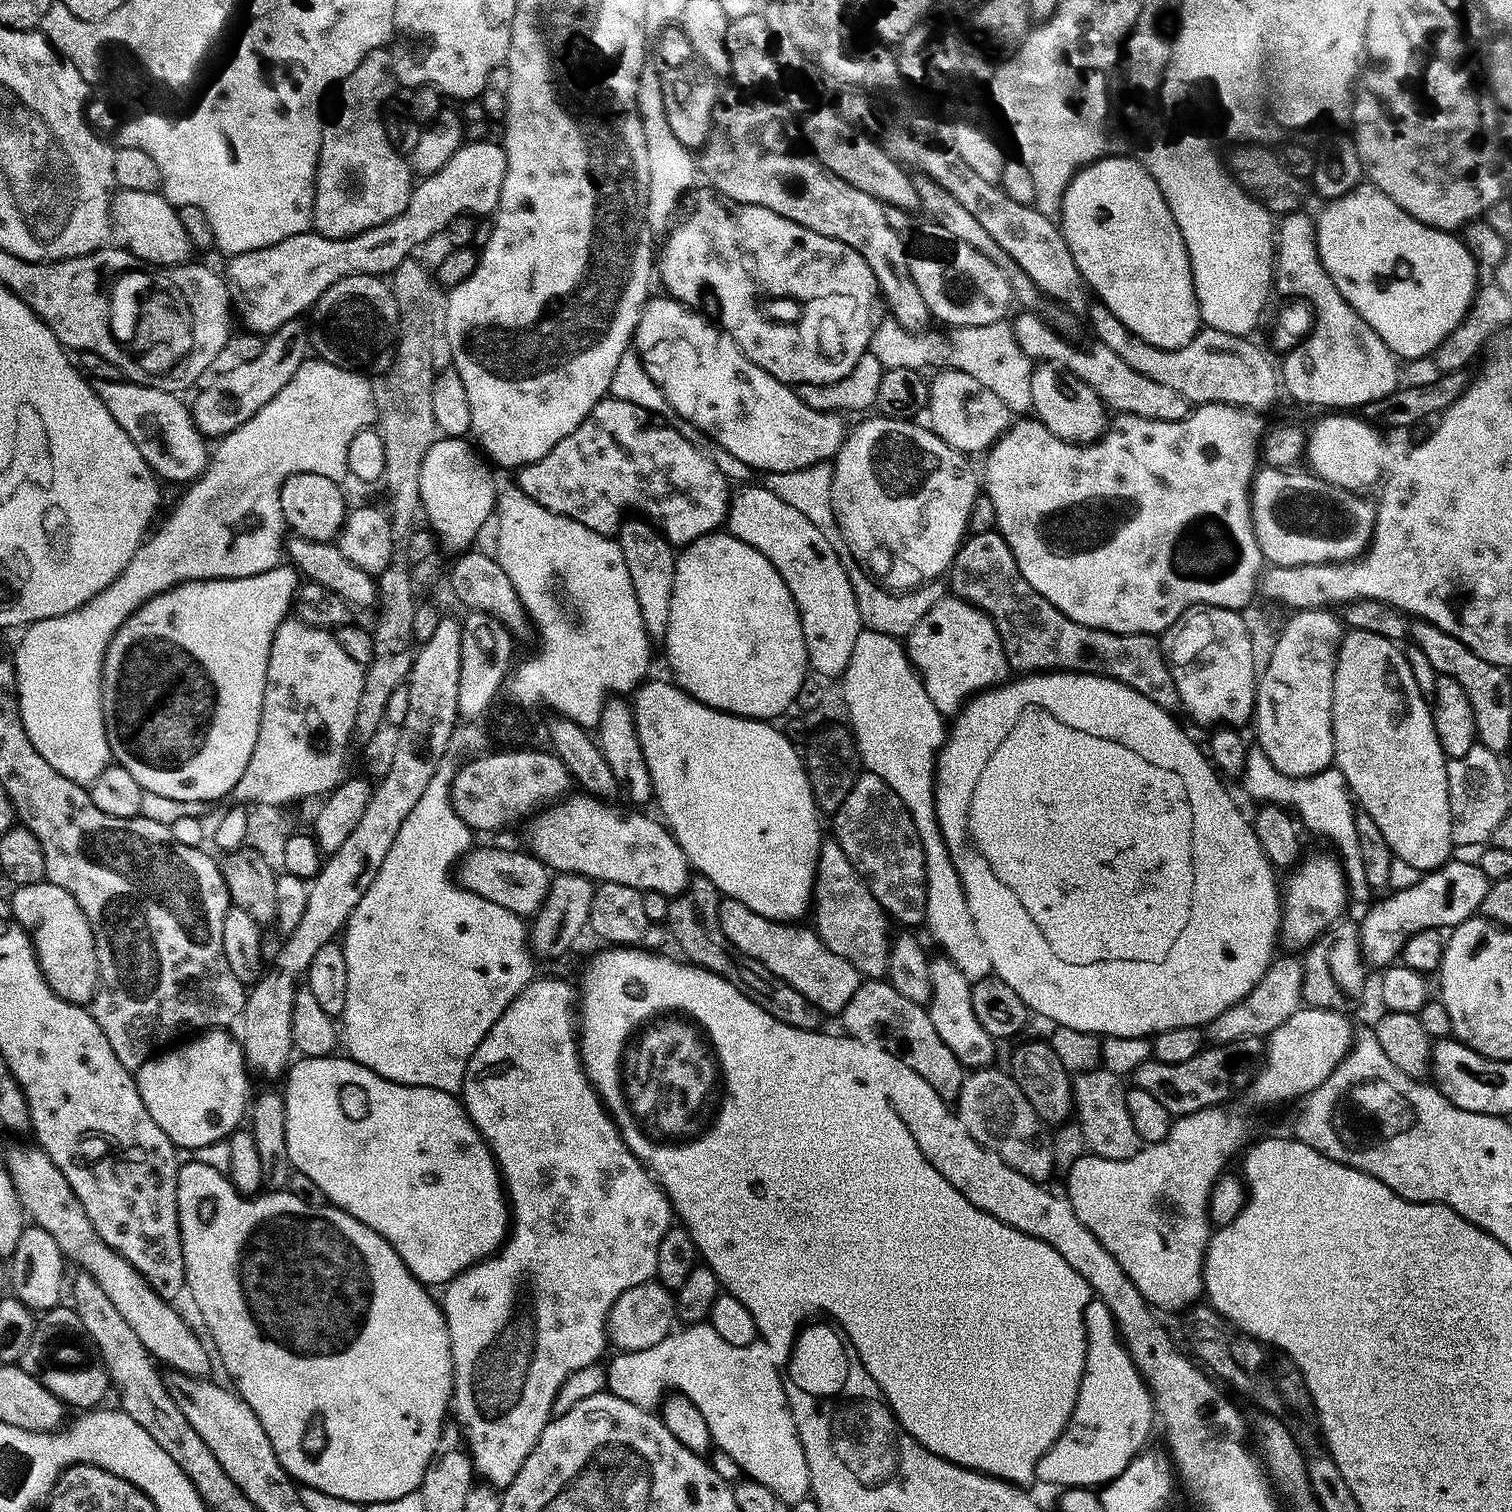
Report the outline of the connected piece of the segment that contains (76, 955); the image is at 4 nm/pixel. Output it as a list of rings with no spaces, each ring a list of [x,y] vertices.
[[[50,883],[16,888],[10,896],[12,915],[32,937],[36,957],[48,985],[66,1002],[91,1005],[100,987],[100,967],[94,930],[78,902],[66,890]]]

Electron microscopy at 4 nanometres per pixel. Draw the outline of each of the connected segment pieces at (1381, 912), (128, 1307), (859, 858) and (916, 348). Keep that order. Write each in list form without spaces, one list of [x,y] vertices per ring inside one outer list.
[[[1456,858],[1440,871],[1427,873],[1412,889],[1385,895],[1381,904],[1371,905],[1373,908],[1359,925],[1361,950],[1367,967],[1372,970],[1393,967],[1403,957],[1406,942],[1422,930],[1451,930],[1473,919],[1483,909],[1492,885],[1493,881],[1481,870],[1479,863],[1467,864]]]
[[[31,1147],[12,1148],[5,1156],[2,1156],[2,1163],[8,1167],[10,1178],[14,1182],[14,1190],[18,1190],[18,1198],[24,1207],[25,1217],[35,1227],[46,1230],[46,1234],[50,1234],[50,1238],[54,1238],[54,1242],[58,1242],[64,1257],[71,1263],[73,1260],[80,1272],[88,1272],[90,1278],[94,1278],[94,1282],[98,1282],[98,1286],[102,1286],[103,1293],[110,1298],[110,1302],[114,1302],[118,1314],[122,1314],[122,1318],[126,1318],[130,1330],[134,1330],[134,1334],[138,1334],[142,1346],[146,1346],[146,1350],[152,1355],[152,1359],[156,1361],[157,1365],[163,1366],[165,1369],[168,1367],[168,1370],[180,1372],[184,1376],[211,1377],[213,1375],[211,1373],[213,1357],[210,1352],[210,1357],[208,1357],[203,1342],[192,1333],[191,1326],[172,1309],[175,1307],[169,1301],[164,1300],[153,1291],[152,1287],[148,1285],[148,1280],[137,1271],[129,1260],[117,1254],[110,1246],[106,1246],[106,1242],[98,1234],[98,1230],[94,1230],[94,1222],[90,1222],[90,1214],[86,1214],[82,1202],[78,1202],[78,1194],[74,1194],[70,1182],[66,1182],[66,1174],[62,1174],[62,1170],[58,1170],[58,1166],[54,1166],[54,1162],[45,1154],[43,1148]]]
[[[871,774],[859,777],[850,790],[850,798],[842,802],[842,810],[834,817],[835,843],[842,846],[846,858],[858,870],[866,886],[874,894],[893,921],[905,924],[905,929],[916,930],[928,918],[926,900],[926,854],[922,850],[922,838],[918,838],[918,826],[906,810],[906,802],[886,786],[882,778]]]
[[[888,318],[888,321],[881,328],[879,325],[873,331],[870,354],[874,358],[878,358],[878,362],[882,362],[882,366],[886,370],[890,368],[902,370],[905,368],[906,370],[918,372],[929,370],[928,368],[932,367],[932,369],[935,369],[937,366],[947,366],[949,369],[965,372],[974,378],[978,378],[978,382],[982,382],[982,386],[986,386],[986,390],[994,390],[994,394],[998,394],[998,398],[1002,398],[1002,402],[1006,402],[1006,406],[1010,406],[1013,414],[1028,414],[1033,411],[1034,386],[1032,385],[1032,373],[1034,371],[1034,362],[1022,350],[1022,346],[1018,346],[1016,333],[1011,323],[1001,322],[990,326],[978,326],[977,328],[958,328],[951,333],[953,336],[949,340],[932,331],[910,332],[895,318]]]

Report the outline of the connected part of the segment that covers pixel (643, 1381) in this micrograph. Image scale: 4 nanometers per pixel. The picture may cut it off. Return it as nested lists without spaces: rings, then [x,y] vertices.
[[[708,1322],[693,1324],[683,1330],[685,1332],[673,1331],[672,1335],[650,1350],[620,1352],[617,1360],[608,1368],[607,1391],[634,1406],[649,1410],[659,1409],[669,1390],[690,1398],[710,1426],[713,1445],[721,1448],[744,1471],[747,1479],[757,1480],[762,1486],[774,1490],[774,1494],[778,1494],[778,1498],[790,1506],[809,1499],[812,1479],[806,1454],[796,1429],[794,1409],[788,1404],[786,1380],[780,1377],[780,1368],[771,1350],[763,1342],[745,1348],[730,1346],[730,1342],[723,1340]]]

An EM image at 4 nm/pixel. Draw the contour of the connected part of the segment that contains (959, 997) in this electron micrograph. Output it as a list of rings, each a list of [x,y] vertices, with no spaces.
[[[940,954],[931,961],[932,968],[932,1003],[930,1005],[930,1015],[934,1022],[934,1030],[954,1050],[958,1062],[962,1062],[965,1069],[979,1070],[991,1068],[997,1062],[996,1048],[997,1041],[982,1028],[982,1022],[978,1022],[978,1014],[974,1014],[974,998],[972,997],[973,981],[967,980],[954,966],[954,962],[947,956]]]

